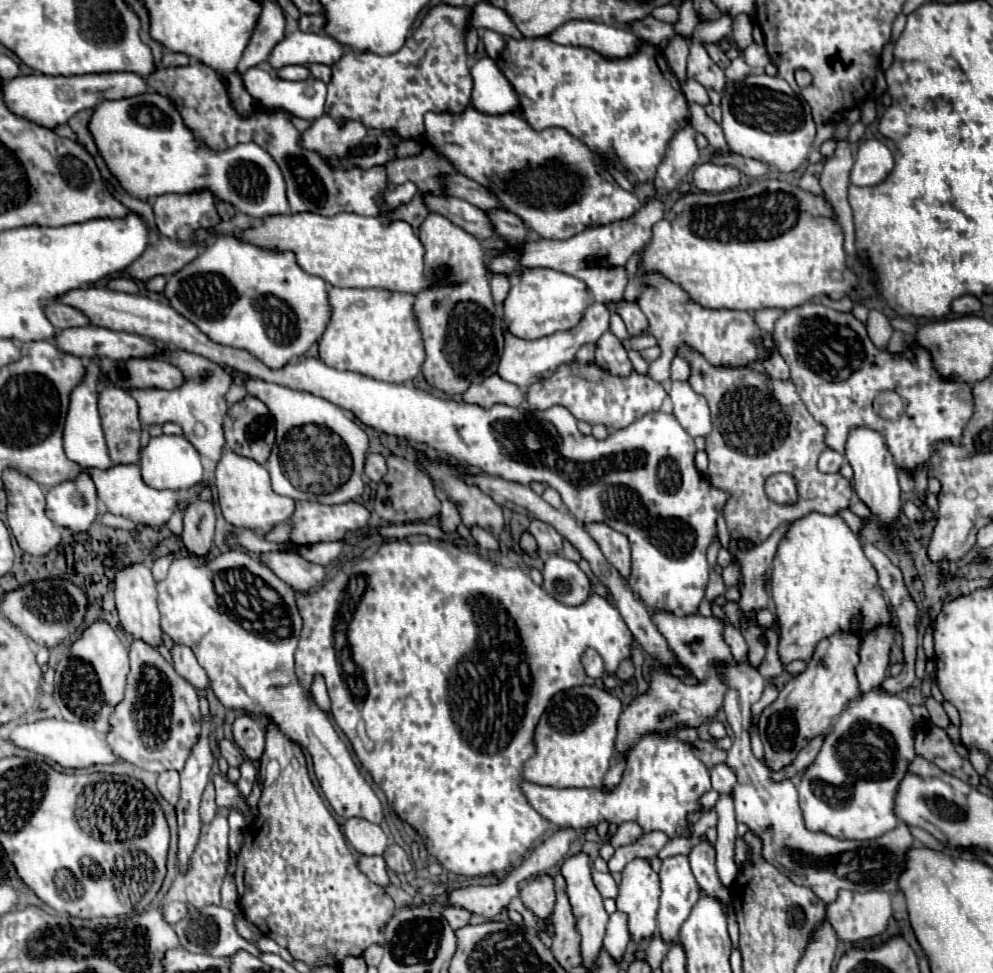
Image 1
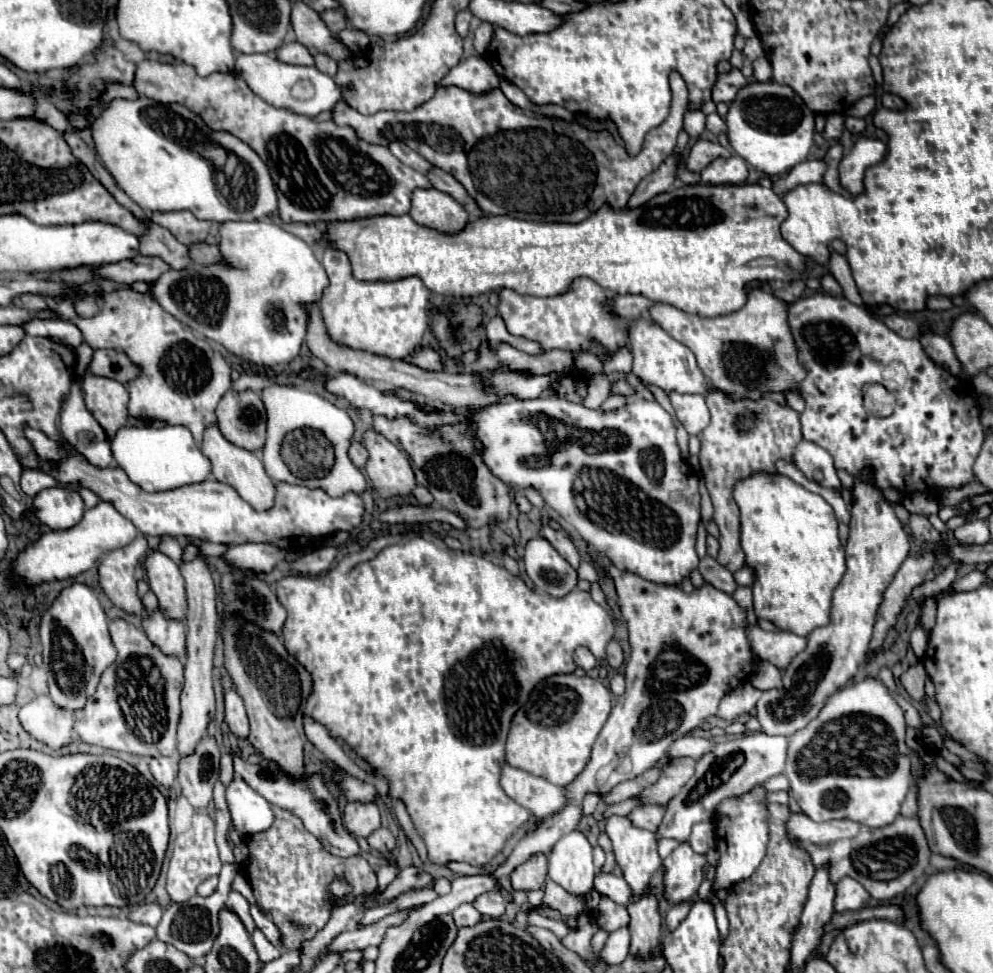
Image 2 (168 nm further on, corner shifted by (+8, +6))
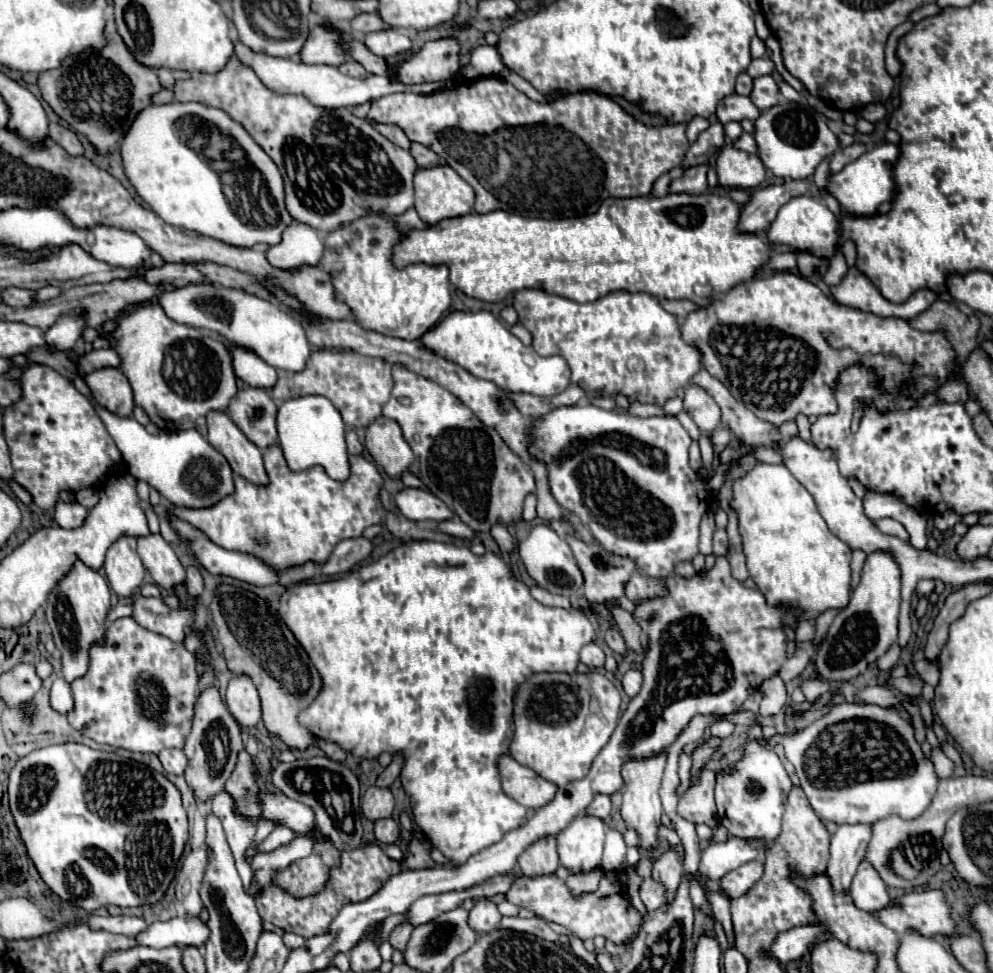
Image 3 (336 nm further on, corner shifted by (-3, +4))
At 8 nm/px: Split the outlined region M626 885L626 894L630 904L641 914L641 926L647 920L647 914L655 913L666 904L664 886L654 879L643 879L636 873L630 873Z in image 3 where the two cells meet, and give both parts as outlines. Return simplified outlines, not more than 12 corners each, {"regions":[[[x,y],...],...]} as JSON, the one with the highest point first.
{"regions":[[[636,872],[628,875],[625,885],[630,904],[640,912],[641,926],[647,909],[639,897],[643,879]],[[645,878],[639,897],[647,914],[655,913],[666,904],[664,886]]]}

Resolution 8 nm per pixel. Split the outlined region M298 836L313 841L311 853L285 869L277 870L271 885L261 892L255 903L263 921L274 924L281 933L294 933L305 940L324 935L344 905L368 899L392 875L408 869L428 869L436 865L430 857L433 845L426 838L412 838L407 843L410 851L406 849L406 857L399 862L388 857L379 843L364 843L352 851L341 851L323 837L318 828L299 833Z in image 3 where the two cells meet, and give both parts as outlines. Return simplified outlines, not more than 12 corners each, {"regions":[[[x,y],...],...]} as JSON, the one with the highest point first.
{"regions":[[[318,828],[308,857],[277,870],[271,885],[299,900],[326,888],[341,850]],[[412,838],[401,862],[379,843],[341,851],[321,893],[297,900],[275,885],[255,899],[263,921],[305,940],[392,875],[436,865]]]}

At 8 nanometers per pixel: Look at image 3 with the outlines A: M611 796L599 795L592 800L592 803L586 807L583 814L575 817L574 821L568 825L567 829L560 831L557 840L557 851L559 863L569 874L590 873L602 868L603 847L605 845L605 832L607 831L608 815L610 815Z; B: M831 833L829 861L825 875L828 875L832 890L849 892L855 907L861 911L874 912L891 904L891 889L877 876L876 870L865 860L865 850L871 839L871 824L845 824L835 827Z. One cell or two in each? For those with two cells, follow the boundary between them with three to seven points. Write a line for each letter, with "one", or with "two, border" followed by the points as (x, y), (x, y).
A: two, border (583, 815), (596, 816), (607, 823)
B: two, border (864, 860), (857, 866), (853, 874), (849, 891)

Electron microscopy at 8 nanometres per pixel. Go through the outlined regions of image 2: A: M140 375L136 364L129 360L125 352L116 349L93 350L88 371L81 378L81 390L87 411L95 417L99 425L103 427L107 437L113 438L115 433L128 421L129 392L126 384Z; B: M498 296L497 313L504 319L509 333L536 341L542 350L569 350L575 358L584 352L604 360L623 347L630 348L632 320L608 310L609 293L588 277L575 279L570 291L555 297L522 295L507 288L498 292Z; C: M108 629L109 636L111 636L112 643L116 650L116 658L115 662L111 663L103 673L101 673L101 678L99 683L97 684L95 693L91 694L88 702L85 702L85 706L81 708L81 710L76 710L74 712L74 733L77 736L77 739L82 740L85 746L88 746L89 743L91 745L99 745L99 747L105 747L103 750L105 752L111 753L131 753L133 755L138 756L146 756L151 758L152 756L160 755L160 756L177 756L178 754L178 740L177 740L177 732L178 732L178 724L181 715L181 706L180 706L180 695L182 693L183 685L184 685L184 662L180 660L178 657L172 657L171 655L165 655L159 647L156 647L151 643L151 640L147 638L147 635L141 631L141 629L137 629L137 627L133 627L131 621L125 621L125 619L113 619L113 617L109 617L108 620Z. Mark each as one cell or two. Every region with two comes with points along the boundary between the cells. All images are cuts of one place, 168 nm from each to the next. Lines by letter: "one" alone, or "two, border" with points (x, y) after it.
A: two, border (88, 371), (103, 377), (114, 378), (125, 385)
B: one
C: one

